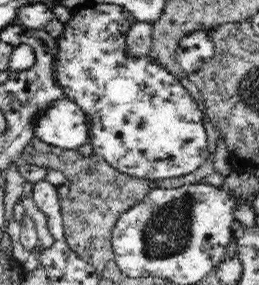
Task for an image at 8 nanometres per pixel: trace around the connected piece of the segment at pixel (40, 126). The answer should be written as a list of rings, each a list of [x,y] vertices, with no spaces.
[[[65,97],[51,103],[40,119],[35,119],[34,137],[61,149],[77,150],[80,145],[89,142],[90,125],[86,112],[74,100]]]

